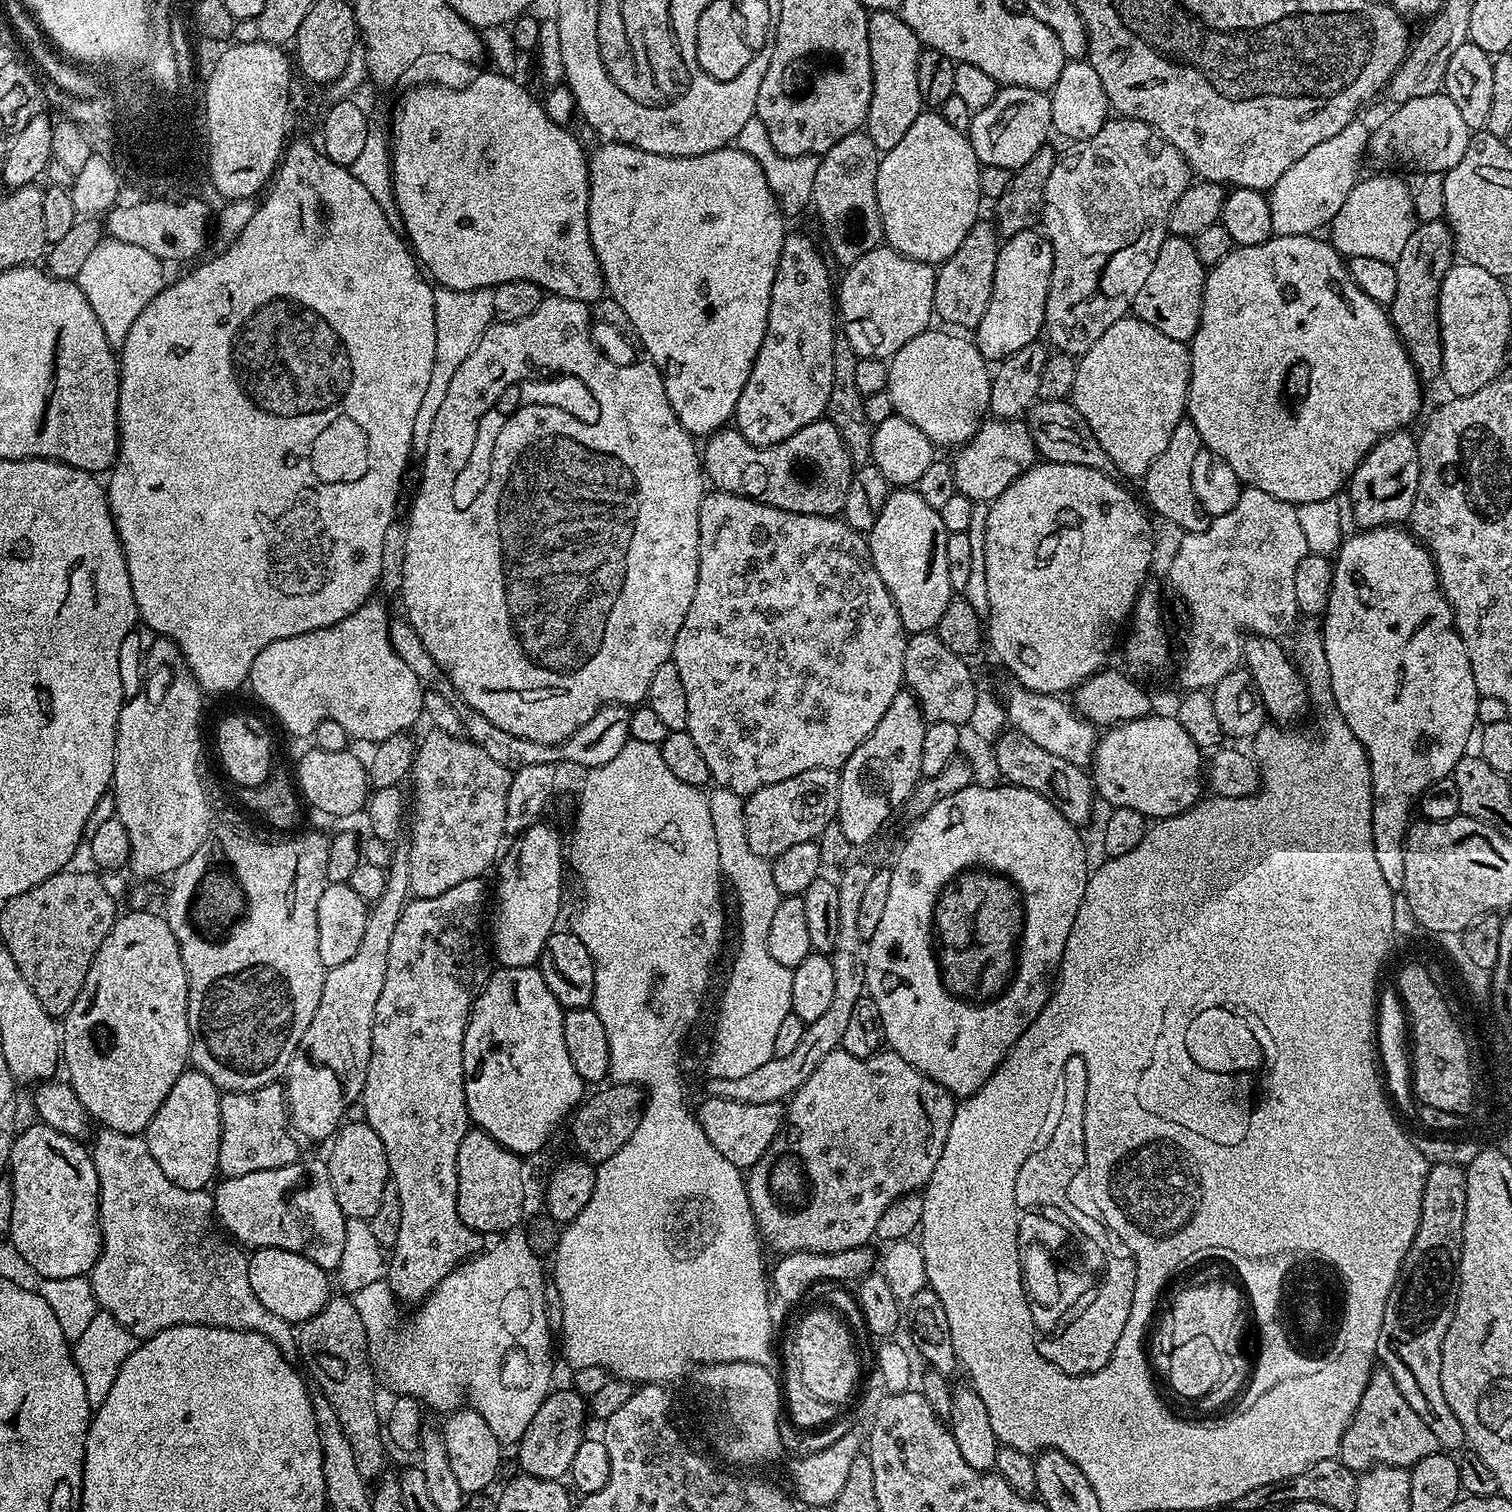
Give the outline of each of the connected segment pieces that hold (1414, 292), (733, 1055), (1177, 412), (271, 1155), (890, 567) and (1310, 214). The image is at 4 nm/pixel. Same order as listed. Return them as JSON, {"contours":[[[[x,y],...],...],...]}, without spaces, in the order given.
{"contours":[[[[1443,219],[1428,220],[1417,223],[1410,234],[1402,254],[1397,258],[1398,294],[1390,305],[1392,325],[1400,335],[1400,341],[1412,364],[1416,367],[1421,381],[1428,382],[1441,375],[1442,342],[1438,326],[1438,302],[1436,295],[1440,293],[1442,278],[1454,263],[1454,245],[1452,232]]],[[[716,786],[707,793],[710,806],[710,819],[714,821],[714,838],[718,838],[718,862],[723,879],[732,883],[736,891],[736,908],[740,911],[740,945],[736,948],[736,961],[728,972],[728,985],[724,988],[724,997],[720,1000],[720,1017],[716,1020],[716,1037],[712,1040],[712,1053],[708,1056],[709,1077],[732,1079],[745,1077],[758,1066],[765,1065],[774,1057],[774,1041],[782,1023],[782,1018],[792,1012],[792,969],[782,966],[782,962],[770,958],[770,921],[778,911],[781,894],[774,886],[772,865],[767,859],[754,850],[746,838],[746,814],[744,813],[745,797],[734,794],[734,790]]],[[[1134,315],[1123,316],[1090,350],[1079,357],[1070,403],[1086,418],[1086,426],[1094,430],[1102,450],[1110,454],[1110,462],[1118,466],[1121,477],[1142,478],[1150,470],[1154,458],[1166,450],[1174,434],[1174,426],[1185,419],[1188,406],[1188,383],[1192,373],[1192,357],[1185,341],[1166,338],[1162,330],[1154,330],[1150,322],[1142,322]]],[[[283,1083],[267,1084],[249,1092],[226,1092],[221,1095],[218,1146],[218,1172],[221,1177],[253,1174],[254,1171],[274,1170],[295,1164],[302,1156],[295,1139],[297,1137],[290,1127]]],[[[908,486],[889,491],[882,506],[882,514],[878,514],[878,522],[874,522],[871,532],[867,533],[868,549],[878,570],[878,578],[886,582],[886,590],[890,590],[890,598],[894,598],[894,606],[898,610],[898,618],[902,618],[902,626],[909,634],[933,631],[938,618],[942,618],[946,606],[954,598],[950,569],[946,567],[948,534],[946,526],[942,526],[940,509],[930,506],[930,502],[926,502],[920,492]]],[[[1361,122],[1347,124],[1334,138],[1318,142],[1314,150],[1302,154],[1270,190],[1268,205],[1272,231],[1278,236],[1310,236],[1319,233],[1320,227],[1331,225],[1332,219],[1342,210],[1342,202],[1354,190],[1360,172],[1360,159],[1370,148],[1370,128]]]]}

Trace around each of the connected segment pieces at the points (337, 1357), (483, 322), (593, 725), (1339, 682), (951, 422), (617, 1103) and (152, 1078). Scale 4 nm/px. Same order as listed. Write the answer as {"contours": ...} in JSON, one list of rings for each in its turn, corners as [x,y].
{"contours":[[[[344,1294],[329,1295],[326,1306],[314,1314],[314,1318],[305,1320],[298,1328],[298,1352],[304,1356],[303,1367],[308,1367],[307,1375],[316,1379],[319,1395],[334,1406],[334,1414],[338,1414],[338,1422],[342,1422],[342,1434],[350,1441],[354,1450],[354,1463],[358,1466],[358,1474],[369,1482],[376,1482],[385,1475],[384,1448],[386,1449],[386,1436],[382,1431],[382,1412],[376,1409],[376,1388],[378,1377],[373,1369],[372,1361],[368,1359],[368,1339],[366,1326],[362,1326],[362,1314],[354,1306],[351,1298]]],[[[439,287],[435,291],[434,318],[435,352],[433,369],[430,372],[430,383],[426,386],[422,403],[418,406],[417,417],[414,418],[414,431],[411,438],[412,451],[418,456],[422,456],[429,446],[430,429],[433,425],[434,415],[438,414],[438,409],[442,406],[450,379],[458,370],[458,366],[472,353],[482,333],[488,327],[491,327],[495,319],[492,291],[488,288],[462,291]]],[[[407,618],[399,619],[393,619],[388,626],[390,646],[394,646],[394,654],[398,654],[398,658],[402,658],[402,662],[406,662],[406,666],[410,666],[410,670],[414,670],[414,674],[418,674],[421,685],[442,694],[442,698],[446,698],[446,702],[450,702],[450,706],[458,714],[460,727],[466,733],[467,739],[477,744],[482,750],[486,750],[486,754],[490,754],[490,758],[494,758],[494,762],[498,762],[498,766],[506,766],[509,770],[515,770],[522,766],[555,765],[557,756],[558,759],[565,760],[568,764],[577,764],[581,770],[587,770],[606,766],[606,762],[613,760],[621,752],[622,746],[626,746],[631,734],[632,712],[623,704],[608,704],[605,708],[600,708],[598,714],[594,714],[594,718],[590,718],[590,722],[586,722],[586,726],[574,730],[574,734],[570,734],[570,738],[566,738],[555,747],[546,742],[530,742],[530,738],[518,738],[514,734],[506,734],[506,730],[494,726],[494,722],[490,722],[490,718],[482,718],[482,714],[478,714],[478,710],[471,708],[461,698],[448,675],[440,669],[438,662],[434,662],[430,650],[426,650],[422,638],[418,638],[418,630],[414,630],[414,626]]],[[[1385,526],[1383,528],[1370,528],[1356,530],[1341,543],[1339,552],[1335,553],[1332,566],[1332,589],[1328,605],[1322,617],[1322,635],[1324,649],[1326,650],[1326,666],[1330,670],[1332,687],[1332,703],[1335,711],[1350,726],[1354,738],[1362,742],[1370,762],[1372,775],[1372,833],[1374,834],[1374,858],[1382,873],[1386,886],[1390,886],[1393,894],[1403,893],[1406,882],[1406,858],[1404,857],[1404,843],[1408,837],[1410,821],[1414,816],[1419,798],[1427,788],[1439,780],[1451,777],[1456,764],[1469,751],[1468,739],[1473,739],[1474,729],[1477,727],[1476,711],[1480,701],[1480,693],[1474,686],[1474,674],[1470,670],[1470,658],[1466,658],[1466,646],[1462,646],[1462,638],[1456,632],[1456,625],[1452,622],[1452,607],[1448,599],[1440,590],[1440,580],[1436,577],[1436,563],[1427,548],[1412,535],[1411,531],[1400,526]]],[[[929,330],[918,334],[918,338],[910,338],[910,342],[902,346],[902,350],[894,353],[888,364],[886,391],[892,403],[893,413],[914,422],[914,426],[918,426],[918,430],[922,430],[922,434],[926,434],[926,438],[930,438],[933,445],[963,446],[978,431],[990,412],[988,407],[992,389],[990,364],[978,351],[975,343],[969,337],[968,340],[964,337],[967,335],[957,334],[952,330],[944,331],[948,332]]],[[[613,1083],[604,1087],[581,1103],[572,1120],[572,1142],[579,1151],[577,1153],[598,1166],[612,1158],[630,1140],[640,1121],[644,1101],[643,1091],[637,1085]]],[[[128,910],[128,913],[117,915],[110,934],[106,934],[106,942],[98,946],[98,954],[94,954],[94,962],[86,974],[86,982],[74,1000],[74,1006],[62,1017],[62,1064],[68,1067],[67,1083],[72,1085],[74,1094],[78,1094],[78,1102],[88,1111],[97,1125],[109,1128],[122,1134],[135,1136],[143,1133],[149,1122],[154,1118],[158,1106],[170,1094],[174,1082],[189,1067],[192,1054],[192,1031],[190,1030],[190,1018],[188,1017],[188,975],[186,966],[182,962],[182,954],[178,948],[178,938],[174,936],[174,930],[170,930],[167,920],[163,915],[150,912],[151,910]]]]}

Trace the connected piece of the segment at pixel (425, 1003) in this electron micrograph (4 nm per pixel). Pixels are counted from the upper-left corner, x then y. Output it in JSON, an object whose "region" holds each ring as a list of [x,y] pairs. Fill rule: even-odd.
{"region":[[[481,877],[466,879],[461,885],[446,890],[434,898],[412,898],[404,905],[398,918],[398,926],[394,926],[394,938],[390,938],[390,958],[386,962],[386,982],[382,982],[382,995],[378,998],[378,1006],[374,1006],[374,1030],[372,1031],[372,1049],[370,1062],[366,1070],[366,1082],[362,1093],[364,1104],[363,1119],[373,1128],[385,1146],[386,1158],[391,1183],[398,1192],[398,1202],[401,1203],[401,1225],[397,1242],[390,1248],[390,1259],[387,1261],[386,1283],[397,1297],[408,1300],[423,1301],[432,1293],[450,1273],[473,1254],[479,1253],[485,1247],[485,1237],[475,1232],[462,1222],[458,1214],[458,1146],[462,1146],[462,1138],[470,1130],[468,1107],[466,1106],[466,1090],[464,1089],[464,1067],[462,1066],[462,1042],[468,1025],[468,1015],[472,1013],[472,1003],[476,1001],[482,989],[488,985],[490,967],[490,944],[482,931],[480,919],[480,897],[488,890]]]}

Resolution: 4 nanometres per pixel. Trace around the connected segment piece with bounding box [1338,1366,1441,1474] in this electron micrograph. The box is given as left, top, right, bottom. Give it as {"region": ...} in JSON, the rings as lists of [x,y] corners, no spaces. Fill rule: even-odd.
{"region":[[[1380,1366],[1373,1371],[1366,1390],[1362,1392],[1362,1398],[1358,1402],[1358,1410],[1354,1410],[1354,1418],[1349,1422],[1346,1434],[1342,1434],[1340,1451],[1338,1458],[1351,1472],[1363,1474],[1373,1466],[1383,1466],[1385,1468],[1406,1468],[1411,1470],[1415,1464],[1422,1462],[1422,1458],[1434,1455],[1441,1451],[1438,1438],[1434,1438],[1434,1433],[1426,1427],[1426,1422],[1410,1410],[1410,1406],[1401,1401],[1397,1391],[1394,1378],[1390,1370]]]}

